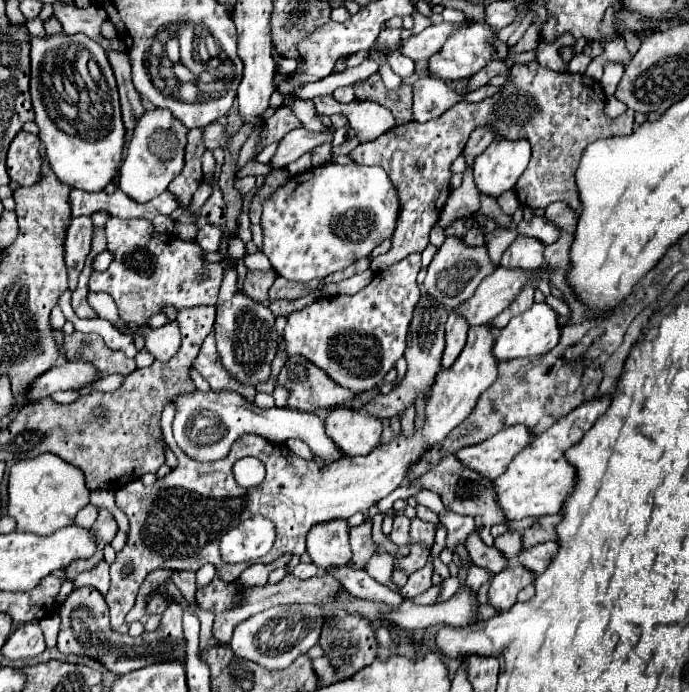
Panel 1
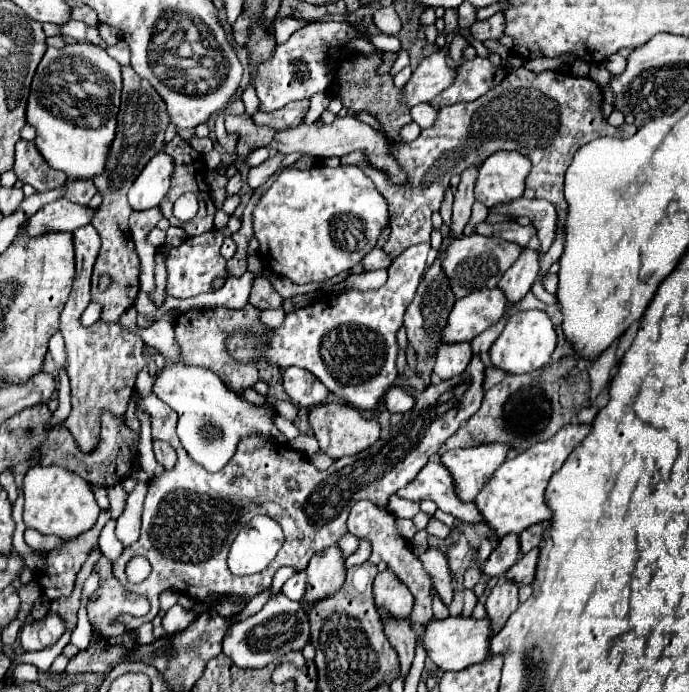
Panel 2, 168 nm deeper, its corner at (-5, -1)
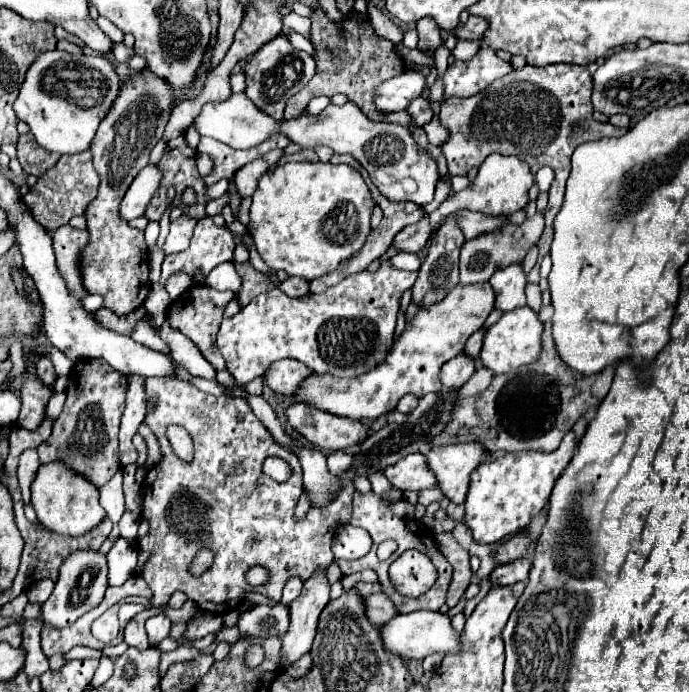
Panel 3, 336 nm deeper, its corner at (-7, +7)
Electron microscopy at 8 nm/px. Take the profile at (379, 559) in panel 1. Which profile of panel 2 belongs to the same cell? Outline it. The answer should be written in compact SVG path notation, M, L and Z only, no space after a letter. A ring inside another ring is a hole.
M389 570L377 574L373 596L377 608L381 610L391 610L391 614L401 618L407 618L411 614L411 606L413 606L411 592L405 586L401 586L401 582L395 582Z

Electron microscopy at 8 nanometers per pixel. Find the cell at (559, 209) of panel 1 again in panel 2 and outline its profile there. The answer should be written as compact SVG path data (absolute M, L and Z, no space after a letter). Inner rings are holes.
M519 198L519 200L511 202L509 206L497 206L491 212L511 214L511 216L527 216L531 220L531 224L535 226L537 238L541 242L539 252L537 252L539 256L543 256L547 252L547 248L551 246L551 242L555 238L555 208L547 200Z

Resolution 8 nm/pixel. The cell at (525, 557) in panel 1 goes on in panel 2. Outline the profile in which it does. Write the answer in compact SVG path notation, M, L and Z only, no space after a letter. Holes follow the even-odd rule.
M539 548L531 550L529 554L521 556L513 568L509 568L505 572L505 578L515 582L515 584L531 584L535 578L535 566L537 566L537 556L539 556Z

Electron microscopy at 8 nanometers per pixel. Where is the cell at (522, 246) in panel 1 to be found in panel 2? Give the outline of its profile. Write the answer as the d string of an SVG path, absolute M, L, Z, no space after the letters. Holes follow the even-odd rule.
M523 248L523 256L503 274L503 278L497 282L497 288L505 294L507 302L517 304L531 288L539 272L539 258L535 250Z

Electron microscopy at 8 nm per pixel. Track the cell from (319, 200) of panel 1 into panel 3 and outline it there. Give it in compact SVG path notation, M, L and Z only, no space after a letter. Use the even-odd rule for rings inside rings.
M289 162L261 176L253 194L249 234L269 268L313 280L361 250L371 232L373 208L371 190L353 166Z

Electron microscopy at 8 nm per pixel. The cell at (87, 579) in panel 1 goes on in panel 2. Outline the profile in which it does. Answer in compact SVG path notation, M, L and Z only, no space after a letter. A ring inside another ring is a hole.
M101 556L97 562L101 582L99 582L99 598L95 602L87 604L89 622L95 632L101 632L105 638L119 636L115 626L109 626L109 622L119 614L133 614L133 616L145 616L151 608L149 600L143 598L143 594L127 590L115 576L107 574L107 558Z

